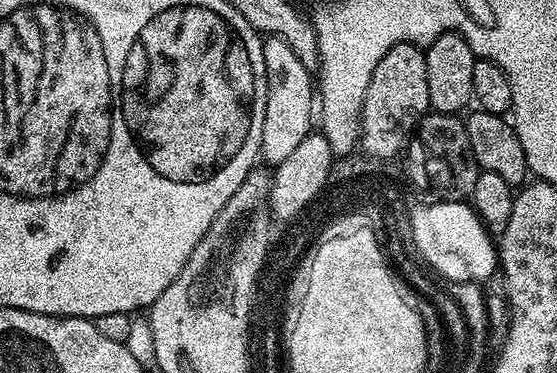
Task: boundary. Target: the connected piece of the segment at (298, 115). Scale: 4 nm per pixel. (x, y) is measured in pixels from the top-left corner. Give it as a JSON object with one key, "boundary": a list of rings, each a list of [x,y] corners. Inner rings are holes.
{"boundary":[[[268,37],[263,43],[263,55],[267,69],[267,99],[259,149],[262,161],[278,164],[296,150],[297,144],[301,144],[307,134],[312,133],[311,106],[313,110],[317,102],[317,90],[313,85],[312,71],[307,70],[301,60],[297,60],[293,48],[289,48],[285,40]]]}

